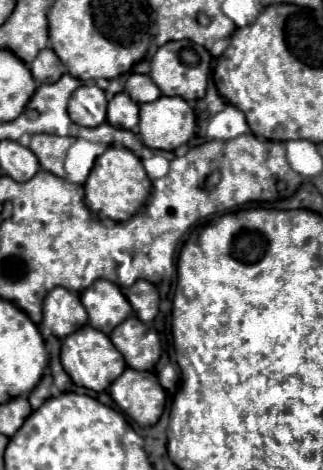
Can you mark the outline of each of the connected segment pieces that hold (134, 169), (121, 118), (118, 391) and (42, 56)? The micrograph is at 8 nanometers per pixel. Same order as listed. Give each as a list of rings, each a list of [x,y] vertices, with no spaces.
[[[109,146],[97,160],[85,182],[85,204],[99,218],[109,218],[115,222],[129,220],[149,198],[151,180],[141,164],[141,160],[127,148]]]
[[[119,92],[109,102],[107,122],[115,128],[135,130],[135,126],[139,124],[139,106],[125,92]]]
[[[127,368],[109,388],[120,411],[139,426],[153,426],[165,408],[165,390],[153,372]]]
[[[45,48],[43,52],[39,52],[39,56],[31,62],[31,74],[39,84],[53,84],[55,80],[59,80],[59,76],[63,76],[65,68],[61,64],[61,60],[55,56],[55,52],[51,48]]]

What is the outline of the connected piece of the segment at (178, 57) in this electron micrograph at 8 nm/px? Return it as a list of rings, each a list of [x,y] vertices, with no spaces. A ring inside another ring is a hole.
[[[179,40],[179,42],[167,42],[155,52],[155,56],[151,58],[149,76],[159,86],[161,94],[165,96],[181,96],[185,100],[199,100],[205,96],[209,68],[211,68],[211,54],[203,46],[191,40]]]

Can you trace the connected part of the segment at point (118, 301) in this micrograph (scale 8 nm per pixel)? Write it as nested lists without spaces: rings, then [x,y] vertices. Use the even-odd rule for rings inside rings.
[[[97,280],[81,294],[81,300],[87,308],[89,324],[93,328],[99,328],[107,336],[133,312],[129,300],[121,294],[119,286],[109,280]]]

